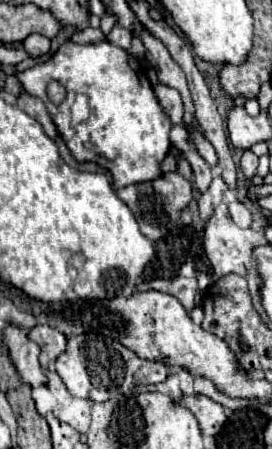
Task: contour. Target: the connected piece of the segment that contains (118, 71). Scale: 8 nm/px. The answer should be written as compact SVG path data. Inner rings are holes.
M66 41L46 63L34 65L16 77L26 93L46 103L74 159L92 161L108 169L116 191L126 185L154 181L162 175L160 163L170 151L168 133L172 123L152 91L146 67L134 55L108 41L92 45ZM52 79L60 81L68 93L60 105L54 105L46 95L46 85Z

